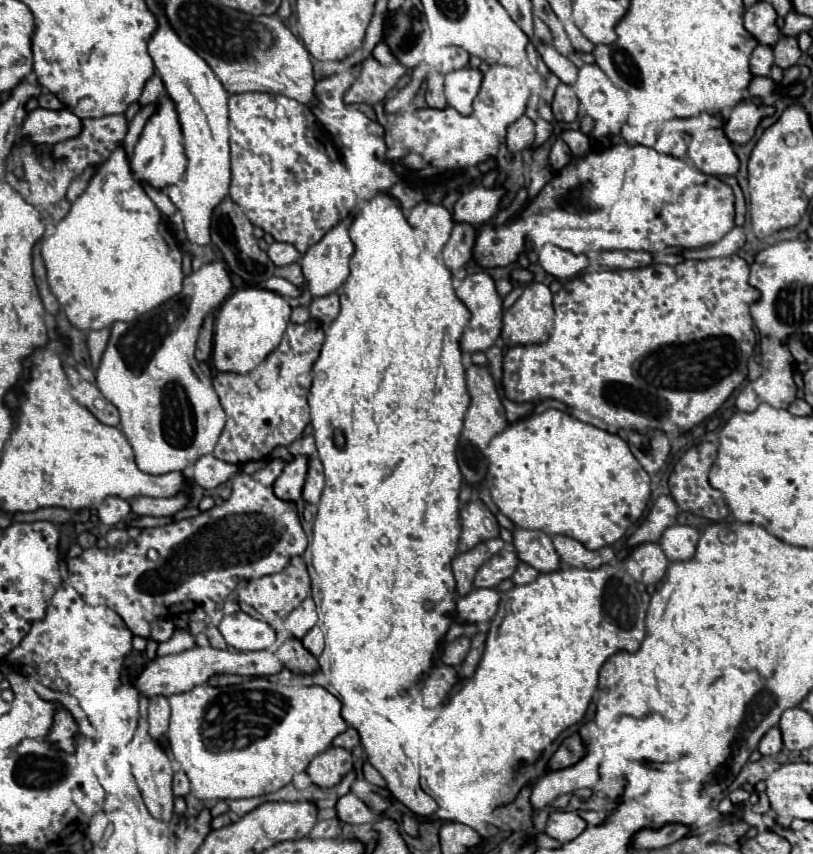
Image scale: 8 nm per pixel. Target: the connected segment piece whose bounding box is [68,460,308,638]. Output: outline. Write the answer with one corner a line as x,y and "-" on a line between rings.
272,460
266,464
266,468
260,468
254,474
238,472
232,478
232,494
224,504
214,506
210,512
200,512
194,518
184,518
158,528
144,528
140,536
130,540
130,544
124,548
92,546
84,550
82,556
68,560
68,582
88,604
104,604
112,608
126,622
132,634
148,638
150,624
158,616
168,618
168,608
174,604
202,598
222,602
234,592
238,580
254,580
282,572
290,558
302,556
308,548
308,538
298,520
296,504
282,502
272,492
272,484
282,468
282,460

